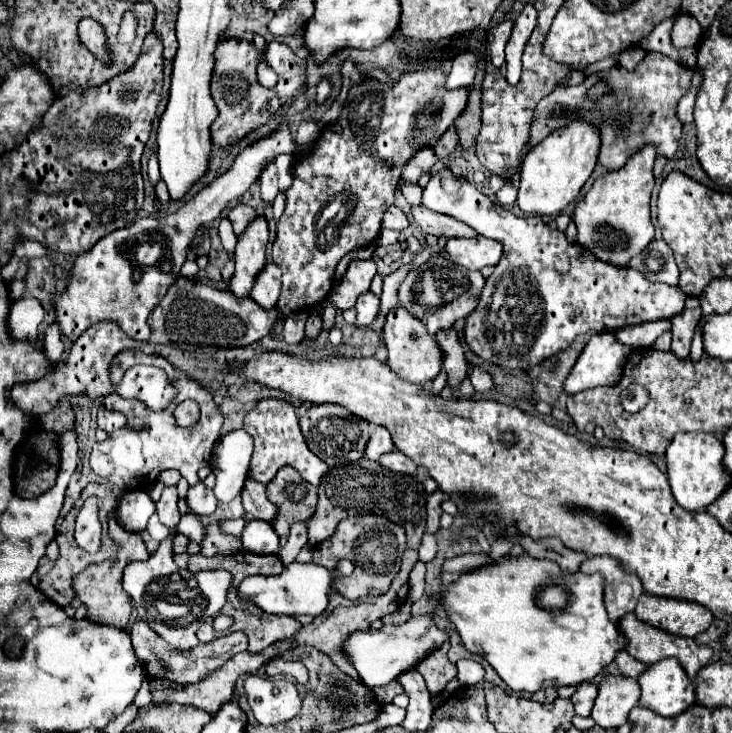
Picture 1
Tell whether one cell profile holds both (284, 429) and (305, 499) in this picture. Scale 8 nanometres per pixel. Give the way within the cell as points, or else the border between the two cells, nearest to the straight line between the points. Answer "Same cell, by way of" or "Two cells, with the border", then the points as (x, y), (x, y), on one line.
Two cells, with the border (266, 486), (275, 478), (281, 467), (291, 466), (304, 477), (304, 480), (318, 487)

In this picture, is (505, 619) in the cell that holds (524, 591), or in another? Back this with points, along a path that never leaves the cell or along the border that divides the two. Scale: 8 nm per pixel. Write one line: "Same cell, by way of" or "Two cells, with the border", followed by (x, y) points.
Same cell, by way of (511, 605)

